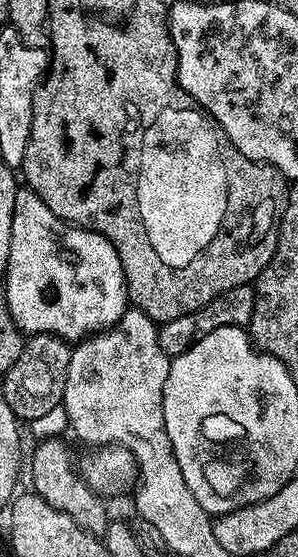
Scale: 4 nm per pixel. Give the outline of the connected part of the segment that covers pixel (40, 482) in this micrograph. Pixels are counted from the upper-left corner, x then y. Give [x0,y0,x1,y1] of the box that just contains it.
[30,440,109,538]

